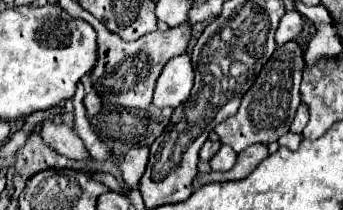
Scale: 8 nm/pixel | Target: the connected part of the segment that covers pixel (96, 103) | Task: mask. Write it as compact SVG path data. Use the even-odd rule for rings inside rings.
M88 92L86 98L84 98L86 114L88 114L88 116L94 116L94 114L100 110L100 106L102 106L102 102L100 102L100 98L96 96L96 92Z

